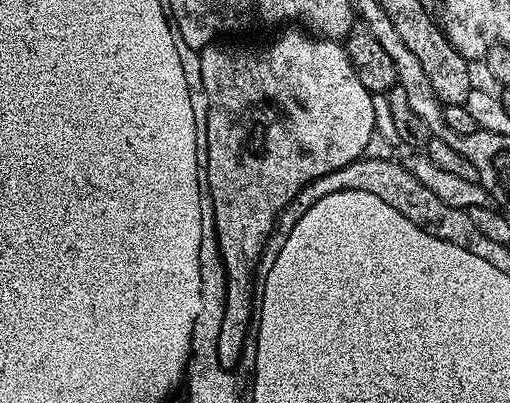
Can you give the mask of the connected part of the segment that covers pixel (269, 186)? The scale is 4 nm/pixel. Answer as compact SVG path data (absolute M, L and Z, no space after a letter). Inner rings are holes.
M290 27L282 32L286 31L287 33L280 34L275 41L270 41L259 49L225 49L224 46L218 45L219 43L211 43L198 53L200 79L206 96L206 125L214 129L214 189L216 189L217 223L220 226L222 245L224 249L228 249L230 263L236 263L238 267L242 263L244 277L252 271L253 256L261 246L262 236L272 231L282 210L293 201L294 196L301 193L310 182L359 160L363 156L368 139L371 139L375 133L373 96L364 87L364 83L360 83L350 57L346 53L345 44L328 37L311 35L298 27Z

